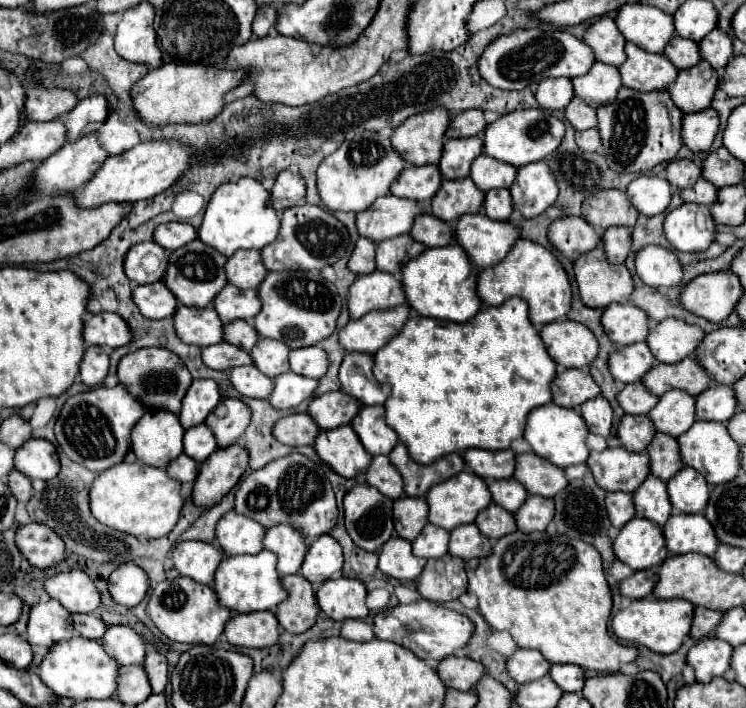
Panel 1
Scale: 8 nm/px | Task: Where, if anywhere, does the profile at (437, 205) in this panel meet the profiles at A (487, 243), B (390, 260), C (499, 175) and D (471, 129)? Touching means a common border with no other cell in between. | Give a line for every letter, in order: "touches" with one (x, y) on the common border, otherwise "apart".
A: touches (467, 213)
B: apart
C: touches (476, 186)
D: apart

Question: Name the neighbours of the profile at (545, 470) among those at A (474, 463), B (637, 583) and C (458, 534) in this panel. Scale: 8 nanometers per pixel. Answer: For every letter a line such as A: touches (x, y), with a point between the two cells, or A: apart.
A: touches (515, 465)
B: apart
C: apart

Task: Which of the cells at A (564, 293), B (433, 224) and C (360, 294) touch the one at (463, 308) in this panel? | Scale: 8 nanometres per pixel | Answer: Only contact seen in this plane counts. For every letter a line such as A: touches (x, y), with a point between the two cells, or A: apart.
A: touches (476, 288)
B: touches (440, 246)
C: touches (403, 288)

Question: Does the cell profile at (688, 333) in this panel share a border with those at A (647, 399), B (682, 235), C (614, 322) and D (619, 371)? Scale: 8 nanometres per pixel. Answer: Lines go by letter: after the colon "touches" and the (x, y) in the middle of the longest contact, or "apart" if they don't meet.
A: apart
B: apart
C: touches (648, 331)
D: touches (651, 351)

